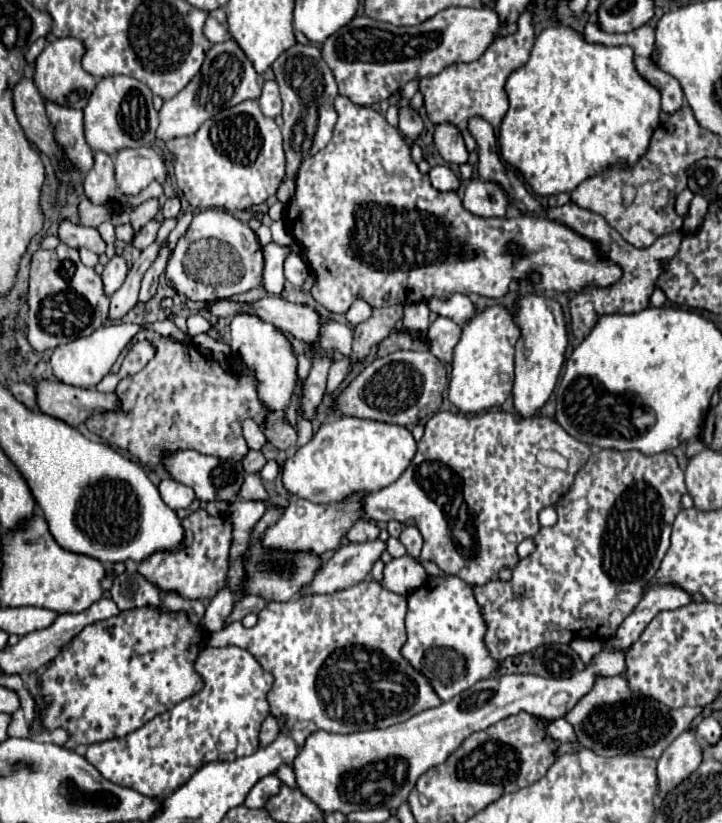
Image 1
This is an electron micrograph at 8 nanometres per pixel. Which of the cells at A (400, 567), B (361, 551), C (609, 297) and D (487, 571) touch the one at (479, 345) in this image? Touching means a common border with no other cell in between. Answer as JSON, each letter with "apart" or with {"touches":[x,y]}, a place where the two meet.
{"A":"apart","B":"apart","C":"apart","D":{"touches":[479,412]}}

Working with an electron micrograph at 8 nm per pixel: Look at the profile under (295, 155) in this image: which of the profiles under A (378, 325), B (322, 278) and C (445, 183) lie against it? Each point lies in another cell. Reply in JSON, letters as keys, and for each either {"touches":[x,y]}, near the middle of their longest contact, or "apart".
{"A":"apart","B":{"touches":[329,140]},"C":"apart"}

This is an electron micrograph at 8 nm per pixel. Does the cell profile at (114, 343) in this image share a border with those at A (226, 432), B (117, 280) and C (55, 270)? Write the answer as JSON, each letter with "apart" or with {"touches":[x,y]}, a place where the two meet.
{"A":{"touches":[135,335]},"B":"apart","C":{"touches":[77,338]}}

